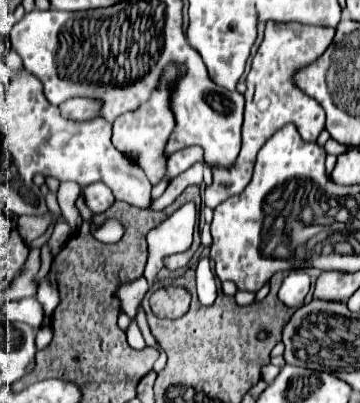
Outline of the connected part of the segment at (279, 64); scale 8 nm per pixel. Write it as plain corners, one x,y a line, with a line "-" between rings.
267,21
263,41
253,57
251,71
247,75
247,91
244,93
245,108
242,124
242,143
239,151
239,159
235,159
233,167
213,167
213,183
205,187
201,193
201,199
207,207
215,209
225,199
239,195
247,183
251,181
255,155
263,147
263,143
283,125
293,123
303,137
303,141
317,141
319,133
325,127
325,111
323,107
307,97
303,91
299,91
291,77
295,73
295,67
303,67
313,63
317,57
325,53
325,49
331,45
335,35
333,27
315,27
315,25
303,25
303,23
275,23

